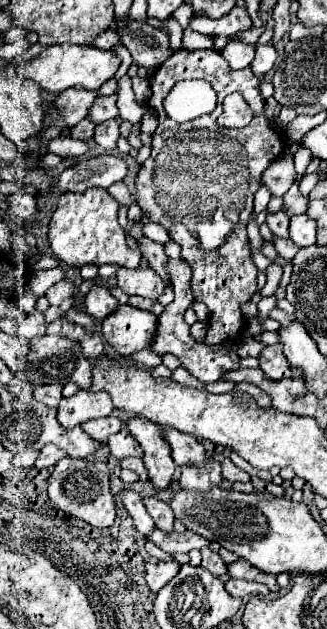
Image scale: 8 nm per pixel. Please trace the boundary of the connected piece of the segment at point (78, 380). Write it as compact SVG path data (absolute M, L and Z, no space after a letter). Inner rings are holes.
M38 335L30 339L30 351L26 353L26 369L18 373L18 379L32 385L42 385L42 383L64 385L68 381L74 381L80 389L90 389L92 363L82 355L80 345L76 341L70 341L58 335Z

